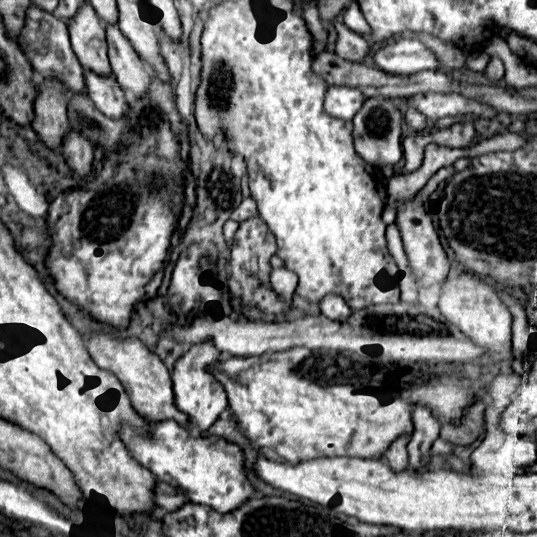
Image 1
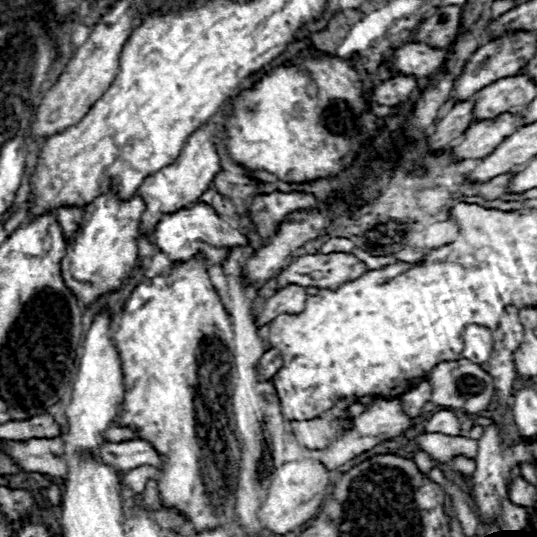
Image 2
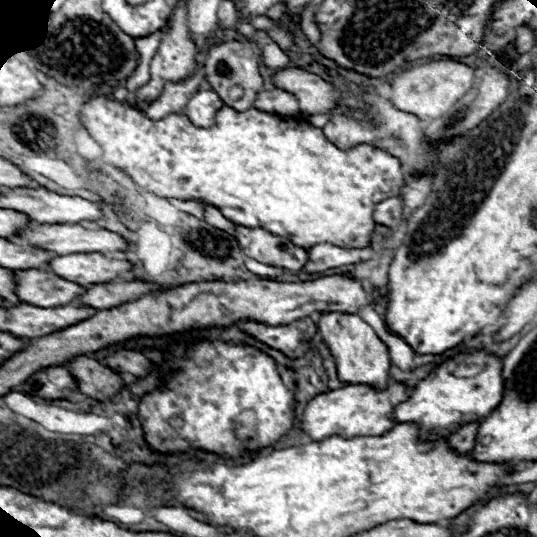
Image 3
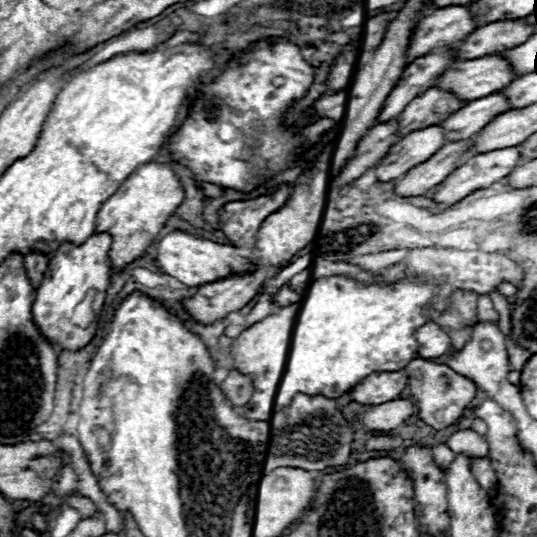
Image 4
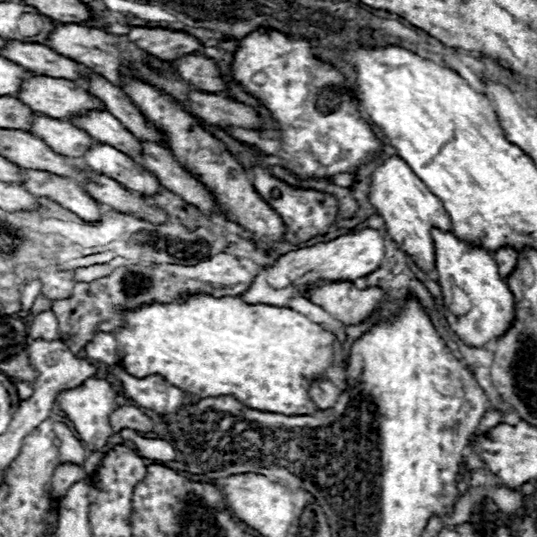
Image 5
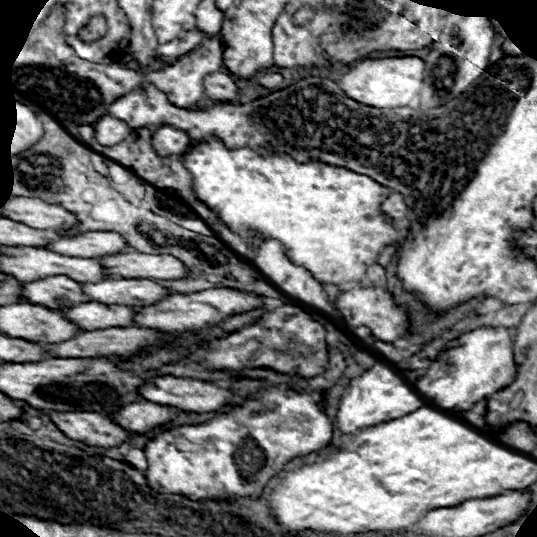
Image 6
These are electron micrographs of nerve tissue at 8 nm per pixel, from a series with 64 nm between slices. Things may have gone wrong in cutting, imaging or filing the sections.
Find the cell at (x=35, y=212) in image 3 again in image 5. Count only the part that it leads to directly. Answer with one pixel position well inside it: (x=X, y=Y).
(x=70, y=195)

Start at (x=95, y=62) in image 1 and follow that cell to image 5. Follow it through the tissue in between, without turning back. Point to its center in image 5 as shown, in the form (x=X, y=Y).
(x=102, y=126)

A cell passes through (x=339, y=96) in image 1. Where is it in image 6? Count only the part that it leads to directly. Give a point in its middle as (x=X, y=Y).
(x=166, y=140)

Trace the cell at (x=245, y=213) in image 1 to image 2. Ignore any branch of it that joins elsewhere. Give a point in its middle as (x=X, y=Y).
(x=372, y=262)

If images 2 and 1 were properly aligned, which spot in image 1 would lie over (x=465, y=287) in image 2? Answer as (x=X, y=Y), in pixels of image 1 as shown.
(x=281, y=111)

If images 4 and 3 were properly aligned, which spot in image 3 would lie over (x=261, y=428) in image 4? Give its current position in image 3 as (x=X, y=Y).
(x=405, y=165)

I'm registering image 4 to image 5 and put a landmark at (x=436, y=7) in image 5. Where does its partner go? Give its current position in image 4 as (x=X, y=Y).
(x=88, y=19)

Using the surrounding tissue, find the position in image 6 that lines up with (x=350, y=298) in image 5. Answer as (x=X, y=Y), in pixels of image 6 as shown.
(x=356, y=314)

